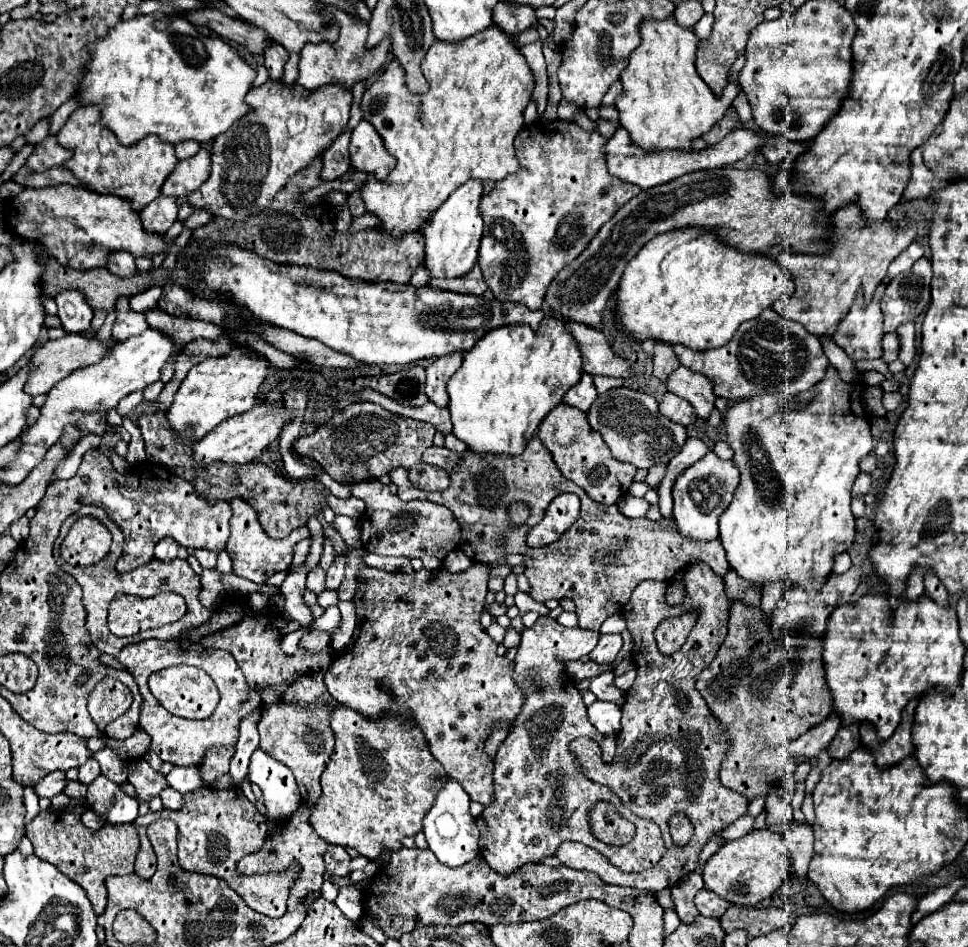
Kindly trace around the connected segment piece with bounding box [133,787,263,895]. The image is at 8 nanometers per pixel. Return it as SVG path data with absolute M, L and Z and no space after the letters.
M197 789L193 793L185 795L185 805L177 811L151 811L147 815L139 815L133 825L139 833L139 853L135 859L135 873L143 879L149 879L155 871L155 855L153 855L153 847L147 841L147 825L153 823L155 819L175 819L175 823L179 825L179 863L183 869L187 871L195 871L195 873L207 873L207 875L217 875L219 879L227 881L231 887L235 887L237 893L241 895L259 895L263 889L249 889L251 883L263 883L263 877L255 881L255 877L239 877L237 871L237 863L239 859L243 859L247 853L253 853L259 849L259 845L263 843L257 837L251 837L251 807L245 803L235 803L235 791L227 789L227 791L219 791L219 789Z

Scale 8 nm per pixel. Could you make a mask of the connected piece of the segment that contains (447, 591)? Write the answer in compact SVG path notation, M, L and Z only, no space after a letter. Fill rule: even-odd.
M473 561L469 569L461 573L439 571L417 571L417 573L387 573L381 569L367 567L359 573L357 593L353 597L357 609L357 629L347 645L345 653L335 659L325 675L329 693L341 703L367 717L381 715L389 707L399 707L399 713L409 713L423 727L433 757L445 767L447 775L457 779L473 801L489 805L491 795L491 773L493 763L483 751L483 741L493 731L497 721L513 723L523 705L523 695L511 679L513 661L497 655L497 643L489 639L481 627L481 613L487 595L489 563ZM385 683L395 695L397 705L391 703L387 691L379 685Z

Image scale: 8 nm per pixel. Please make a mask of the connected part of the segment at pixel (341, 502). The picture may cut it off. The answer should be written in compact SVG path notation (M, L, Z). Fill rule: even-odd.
M327 493L327 501L329 505L335 509L337 515L349 515L349 517L359 517L363 515L363 501L349 497L349 499L337 499L333 495Z

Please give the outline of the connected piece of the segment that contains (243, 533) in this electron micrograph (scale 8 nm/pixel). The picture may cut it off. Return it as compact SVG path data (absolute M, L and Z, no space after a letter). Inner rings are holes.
M231 499L231 509L233 509L233 517L231 517L231 537L227 541L227 551L231 553L231 559L233 559L233 573L255 583L265 583L267 573L273 575L289 570L293 547L297 541L309 537L309 529L299 527L295 533L283 539L271 539L255 519L255 509L249 507L249 503L243 503L241 499Z

